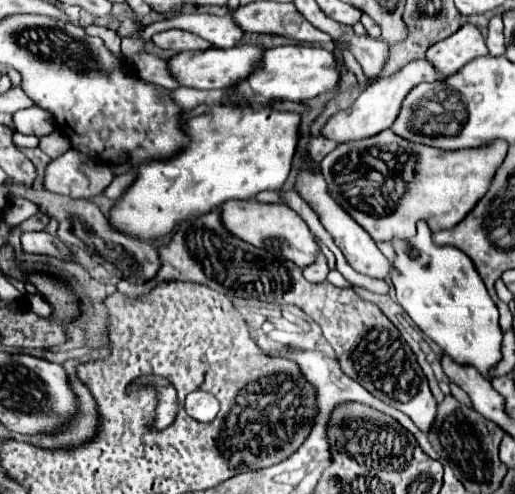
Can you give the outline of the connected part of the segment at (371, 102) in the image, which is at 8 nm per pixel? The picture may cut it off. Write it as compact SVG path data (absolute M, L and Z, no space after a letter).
M415 60L411 64L407 64L405 68L401 68L399 72L377 80L375 84L371 84L369 88L365 88L361 92L361 96L347 108L347 110L339 110L337 114L333 114L325 126L321 128L321 134L327 140L333 140L337 144L343 142L351 142L351 140L363 140L363 138L371 138L383 130L387 130L393 120L399 114L399 106L405 98L405 94L419 82L433 82L433 80L443 80L443 76L439 76L433 66L427 60Z

